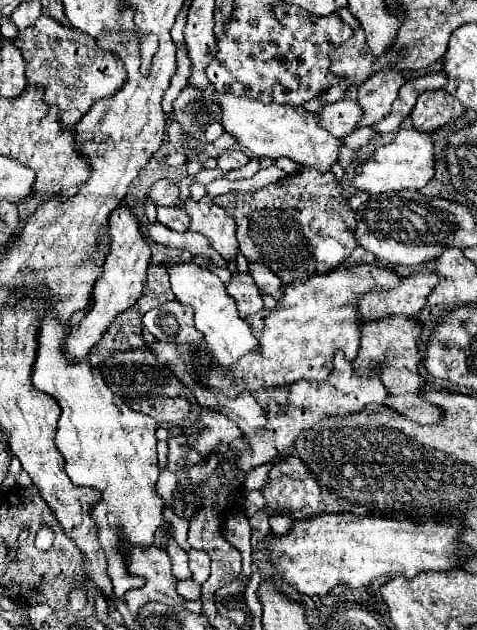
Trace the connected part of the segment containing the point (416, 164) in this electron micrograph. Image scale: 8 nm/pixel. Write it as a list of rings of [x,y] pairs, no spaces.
[[[409,129],[395,135],[395,139],[389,145],[379,147],[371,155],[367,155],[361,163],[361,167],[355,169],[351,187],[365,191],[365,193],[389,193],[389,191],[401,191],[411,189],[417,191],[425,187],[433,179],[433,141],[429,133]]]

